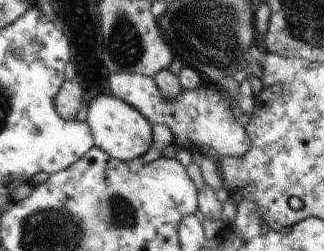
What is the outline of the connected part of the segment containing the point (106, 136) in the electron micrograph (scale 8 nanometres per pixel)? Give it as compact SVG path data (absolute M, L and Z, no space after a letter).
M103 93L92 99L85 109L88 112L85 122L89 125L92 135L95 137L95 146L108 153L109 156L120 161L132 161L147 154L149 148L151 148L151 142L153 142L151 122L127 101L121 100L113 94Z

